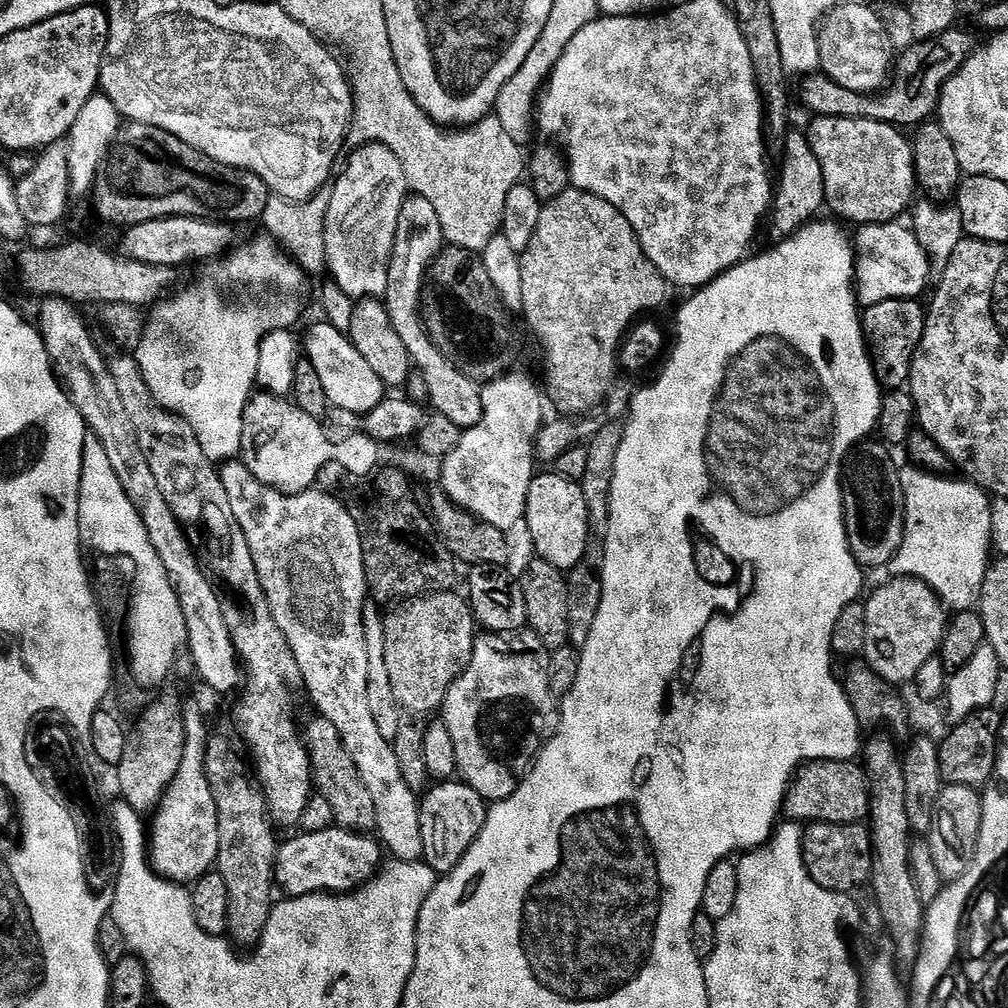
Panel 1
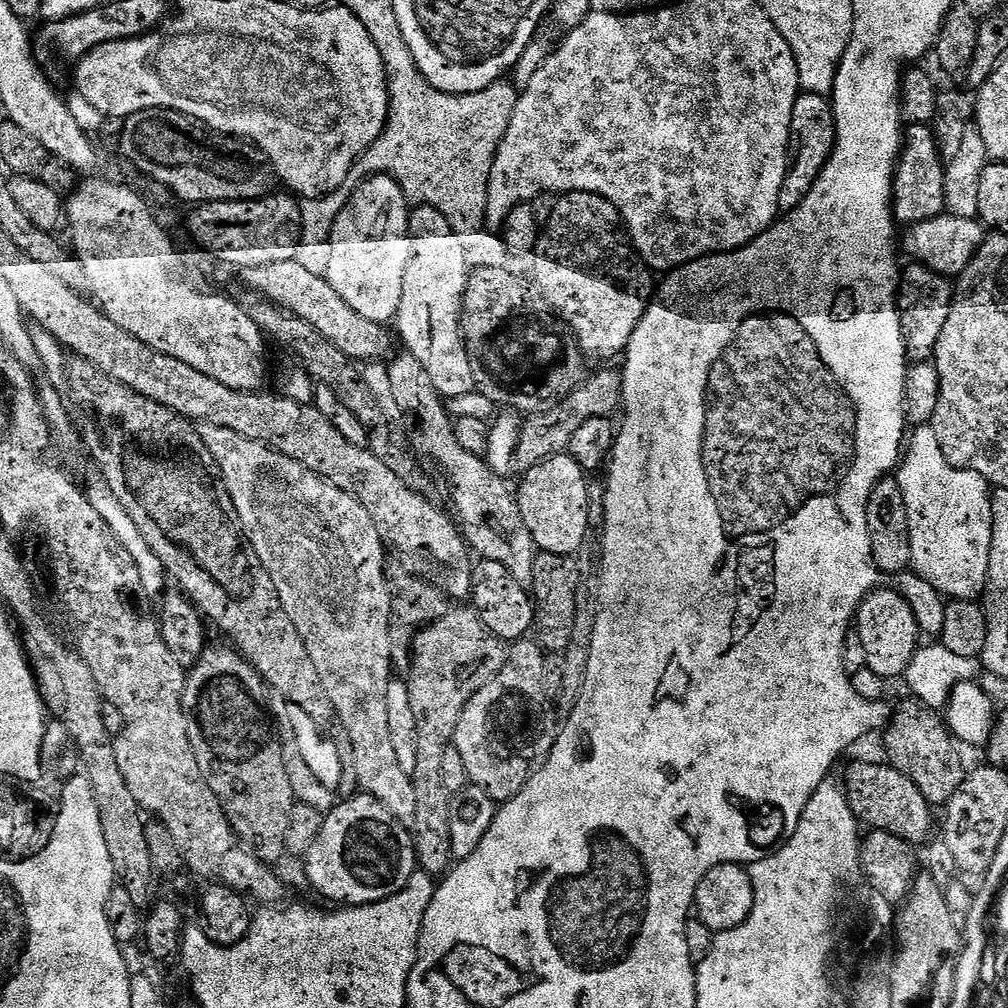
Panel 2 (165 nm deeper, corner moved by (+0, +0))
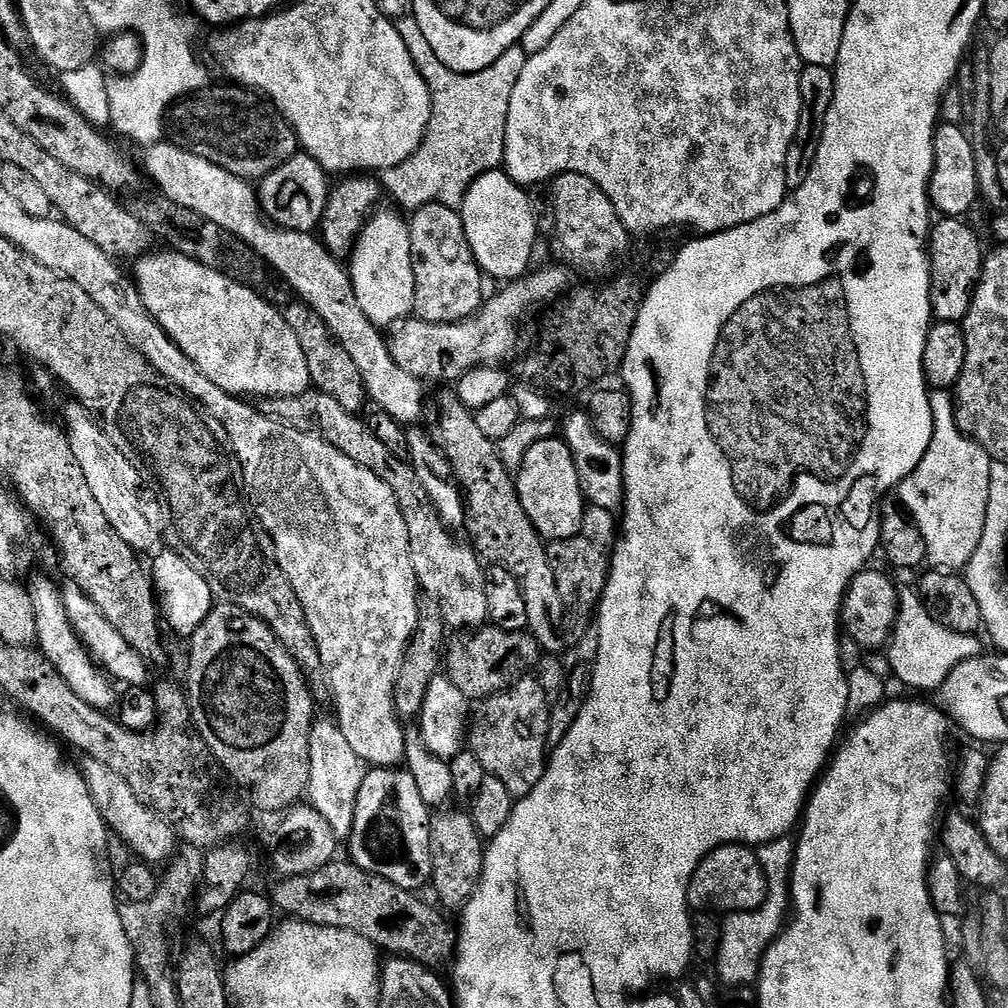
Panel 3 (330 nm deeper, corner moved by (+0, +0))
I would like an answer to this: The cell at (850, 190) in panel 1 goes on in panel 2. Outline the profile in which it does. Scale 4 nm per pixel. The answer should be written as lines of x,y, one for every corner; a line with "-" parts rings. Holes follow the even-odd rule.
909,123
902,136
900,158
892,178
892,214
905,226
913,226
933,219
945,211
944,169
946,160
941,155
935,131
928,124

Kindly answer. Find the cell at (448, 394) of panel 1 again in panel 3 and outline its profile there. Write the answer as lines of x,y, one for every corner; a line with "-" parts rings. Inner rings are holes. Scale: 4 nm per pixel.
411,215
408,220
411,252
412,256
418,256
418,260
420,260
420,254
422,254
424,260
418,262
418,268
412,268
420,272
417,278
415,278
413,311
419,319
425,320
426,322
453,324
455,320
461,320
463,316
469,316
472,312
476,312
482,303
482,298
476,295
476,288
468,288
470,284
474,284
474,282
472,282
472,280
474,280
472,274
464,274
464,272
456,272
456,274
452,272
452,274
450,274
450,250
464,250
464,245
468,243
468,239
465,238
464,226
459,222
453,222
453,224
420,224
420,220
416,216
419,215

